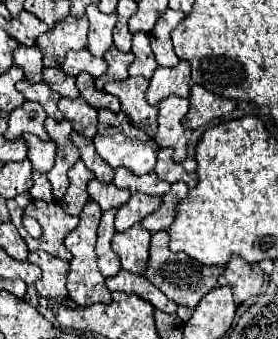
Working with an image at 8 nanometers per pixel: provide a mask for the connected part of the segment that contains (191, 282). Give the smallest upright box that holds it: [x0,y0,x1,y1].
[145,231,223,309]

